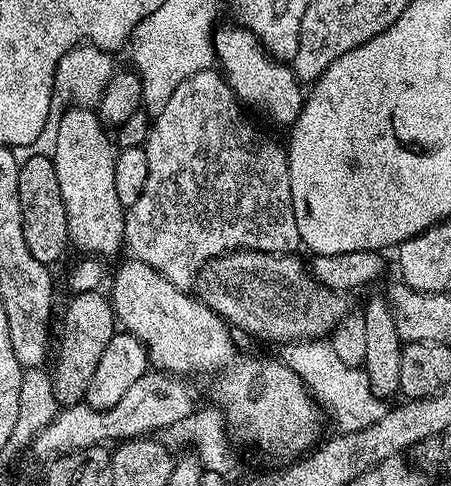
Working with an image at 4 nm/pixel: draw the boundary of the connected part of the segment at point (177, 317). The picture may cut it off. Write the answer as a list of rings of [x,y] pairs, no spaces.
[[[128,258],[128,261],[113,276],[111,273],[110,282],[111,278],[110,303],[113,312],[116,313],[119,327],[127,330],[131,336],[142,342],[148,355],[149,365],[155,371],[167,372],[184,378],[189,375],[187,372],[216,372],[220,368],[220,373],[217,374],[216,381],[212,384],[213,398],[211,399],[224,412],[227,425],[234,433],[236,440],[238,438],[245,440],[248,444],[257,444],[262,451],[269,452],[272,456],[292,456],[288,458],[299,457],[317,447],[321,439],[322,408],[313,399],[311,391],[305,387],[294,370],[276,358],[274,360],[243,360],[236,353],[236,344],[231,336],[233,333],[226,321],[214,310],[210,310],[203,300],[189,294],[183,288],[176,288],[174,282],[162,278],[162,274],[146,266],[146,262]]]

